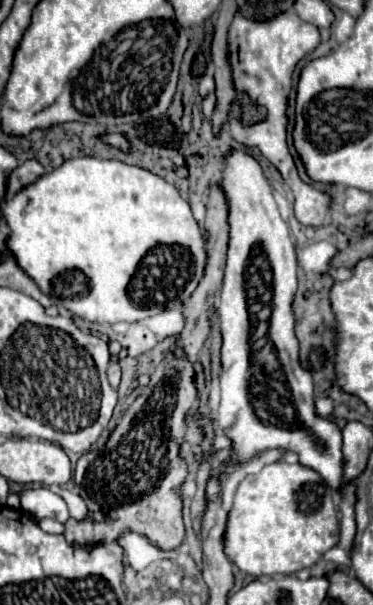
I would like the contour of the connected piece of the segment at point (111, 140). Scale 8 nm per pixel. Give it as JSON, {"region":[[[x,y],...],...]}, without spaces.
{"region":[[[106,134],[106,136],[104,136],[104,142],[110,144],[110,146],[120,148],[120,150],[124,150],[124,152],[130,148],[130,142],[128,142],[122,134]]]}

